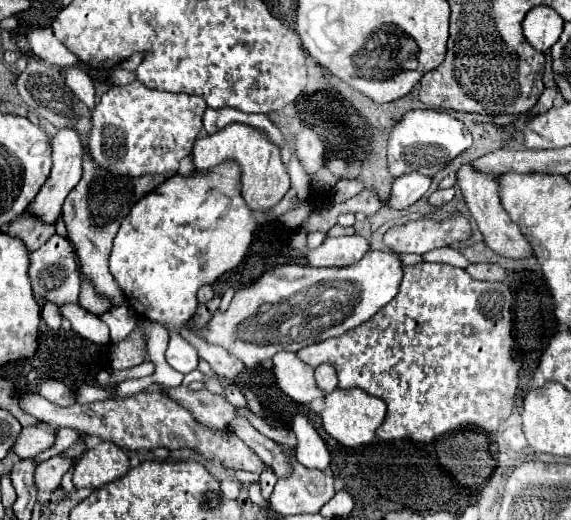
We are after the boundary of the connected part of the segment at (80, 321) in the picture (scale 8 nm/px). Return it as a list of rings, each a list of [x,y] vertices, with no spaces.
[[[60,304],[58,308],[60,308],[62,318],[70,320],[72,330],[76,330],[80,336],[84,336],[86,340],[94,340],[98,346],[110,344],[108,326],[98,316],[88,314],[78,304]]]

